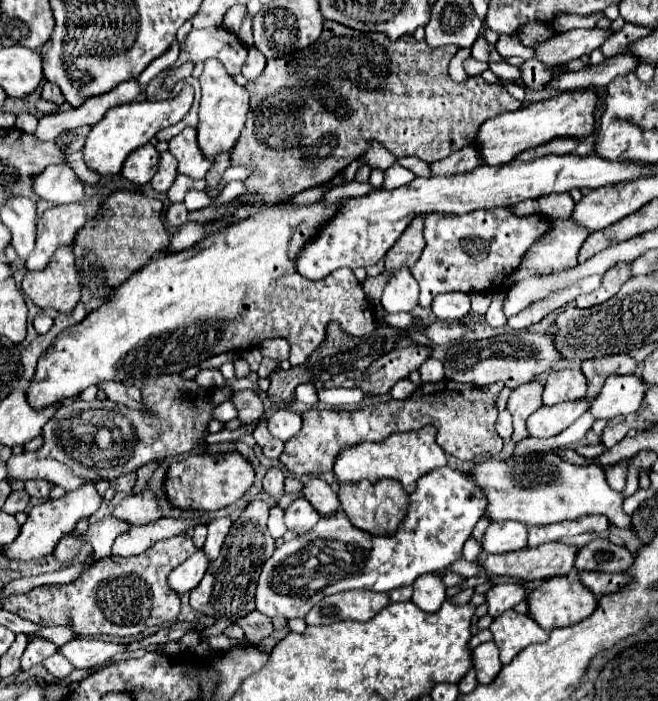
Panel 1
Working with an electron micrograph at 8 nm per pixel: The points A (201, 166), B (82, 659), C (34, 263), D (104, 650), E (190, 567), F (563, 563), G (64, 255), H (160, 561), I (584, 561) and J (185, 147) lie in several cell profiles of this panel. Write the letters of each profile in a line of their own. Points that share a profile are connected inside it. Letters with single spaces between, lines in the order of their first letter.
A J
B D
C
E
F
G
H
I

